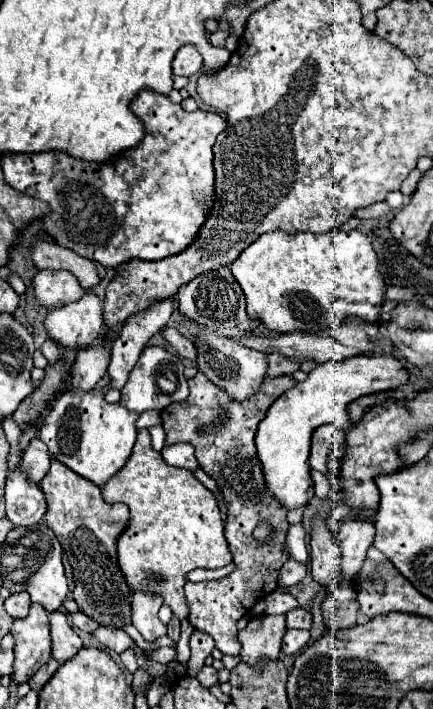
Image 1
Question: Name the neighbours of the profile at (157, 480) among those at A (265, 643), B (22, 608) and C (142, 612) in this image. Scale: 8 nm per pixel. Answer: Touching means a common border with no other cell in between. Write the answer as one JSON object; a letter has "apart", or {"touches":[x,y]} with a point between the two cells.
{"A":"apart","B":"apart","C":{"touches":[152,592]}}

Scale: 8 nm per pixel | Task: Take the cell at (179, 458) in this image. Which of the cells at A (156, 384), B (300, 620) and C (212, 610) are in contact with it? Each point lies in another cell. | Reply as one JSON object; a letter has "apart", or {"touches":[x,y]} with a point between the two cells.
{"A":"apart","B":"apart","C":{"touches":[193,449]}}

